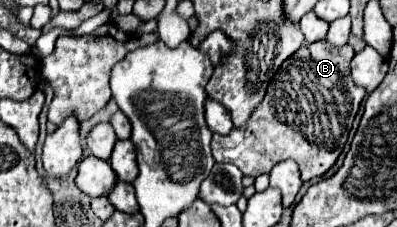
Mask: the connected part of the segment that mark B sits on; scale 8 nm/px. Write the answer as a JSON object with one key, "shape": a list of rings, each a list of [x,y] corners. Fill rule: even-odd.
{"shape":[[[328,41],[304,43],[294,57],[282,63],[250,121],[244,127],[234,127],[226,137],[212,137],[212,155],[216,163],[232,163],[244,175],[258,177],[270,173],[276,163],[294,159],[300,167],[302,181],[322,177],[340,157],[358,113],[360,99],[366,95],[366,91],[354,85],[350,77],[352,57],[354,49],[350,45],[334,47]],[[322,101],[326,101],[326,107]],[[278,117],[288,117],[288,123],[304,123],[304,135],[292,125],[282,123]]]}

